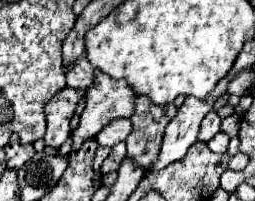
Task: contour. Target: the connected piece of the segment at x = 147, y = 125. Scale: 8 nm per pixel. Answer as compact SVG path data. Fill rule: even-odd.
M146 96L136 98L136 112L132 114L132 132L128 136L128 156L136 160L136 164L142 164L148 170L148 164L156 160L164 128L174 118L176 106L156 106L150 104Z

